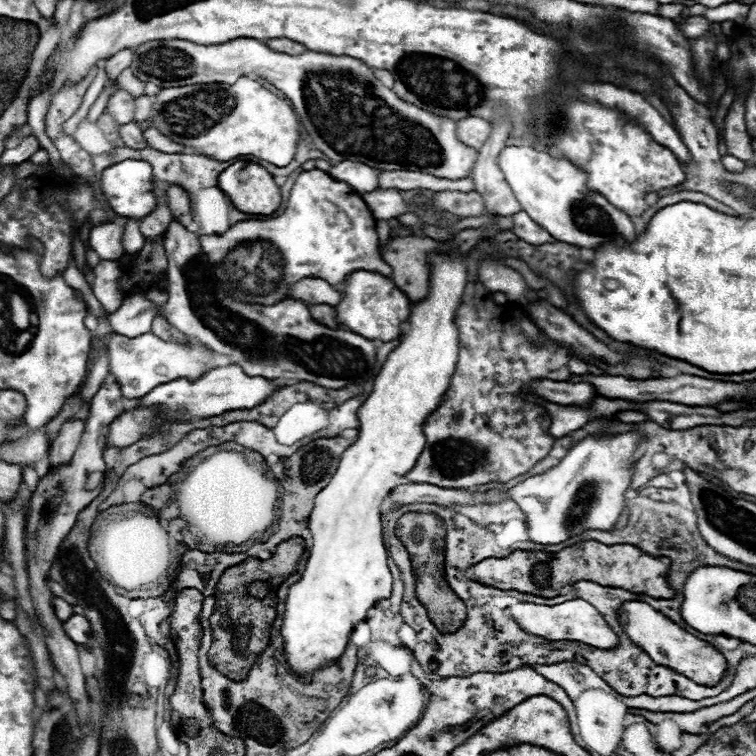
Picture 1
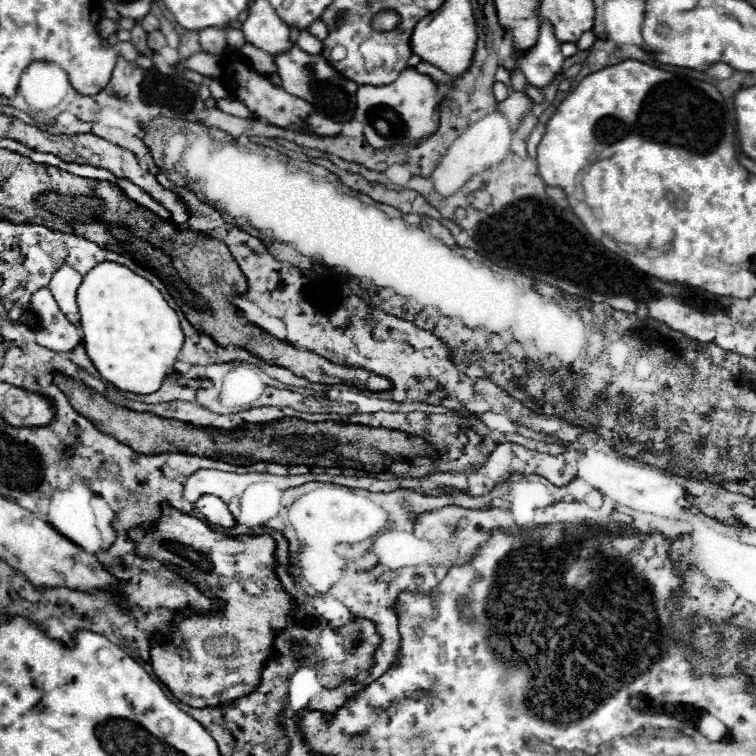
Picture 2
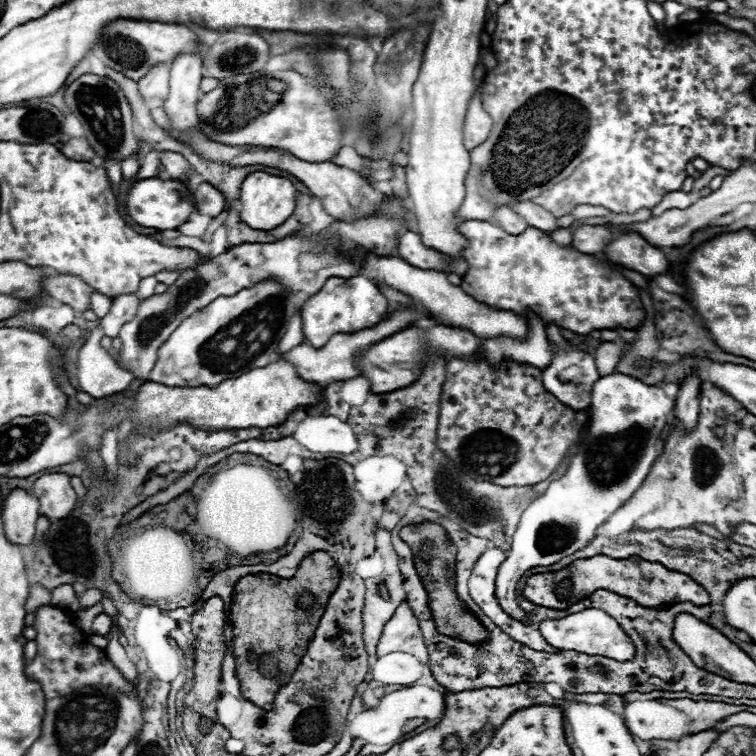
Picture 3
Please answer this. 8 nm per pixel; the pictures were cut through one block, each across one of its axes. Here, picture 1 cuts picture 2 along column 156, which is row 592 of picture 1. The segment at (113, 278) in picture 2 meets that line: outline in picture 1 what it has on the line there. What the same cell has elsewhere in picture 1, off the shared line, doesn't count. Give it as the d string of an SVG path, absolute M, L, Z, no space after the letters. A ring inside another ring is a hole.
M454 250L430 254L428 296L412 304L408 316L410 332L390 352L370 396L358 410L358 440L344 450L334 478L314 500L314 510L308 518L314 544L302 580L290 586L282 622L286 658L296 672L312 672L340 658L350 630L366 618L366 612L378 600L390 596L392 576L386 564L380 506L392 488L402 484L404 474L414 468L424 450L422 426L440 406L456 368L458 328L454 316L468 272L464 256L454 256Z

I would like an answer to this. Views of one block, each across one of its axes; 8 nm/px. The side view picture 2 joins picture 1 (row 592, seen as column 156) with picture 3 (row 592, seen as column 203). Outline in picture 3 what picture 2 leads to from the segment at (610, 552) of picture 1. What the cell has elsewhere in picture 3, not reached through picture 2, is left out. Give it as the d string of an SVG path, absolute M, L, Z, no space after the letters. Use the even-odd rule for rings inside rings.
M602 554L584 558L584 560L576 560L558 572L530 576L522 588L522 596L536 606L564 610L564 608L576 604L578 600L590 596L598 588L614 590L614 594L622 594L626 598L636 600L640 606L650 606L650 608L672 604L672 602L692 602L696 606L704 606L706 602L710 602L708 592L696 580L692 580L688 574L668 570L658 562L648 562L638 556L616 560L616 558L602 556Z

